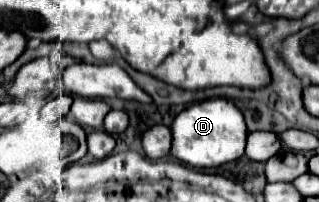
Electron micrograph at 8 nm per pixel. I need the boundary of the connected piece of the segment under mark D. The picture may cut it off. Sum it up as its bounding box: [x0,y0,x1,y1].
[171,98,247,168]

